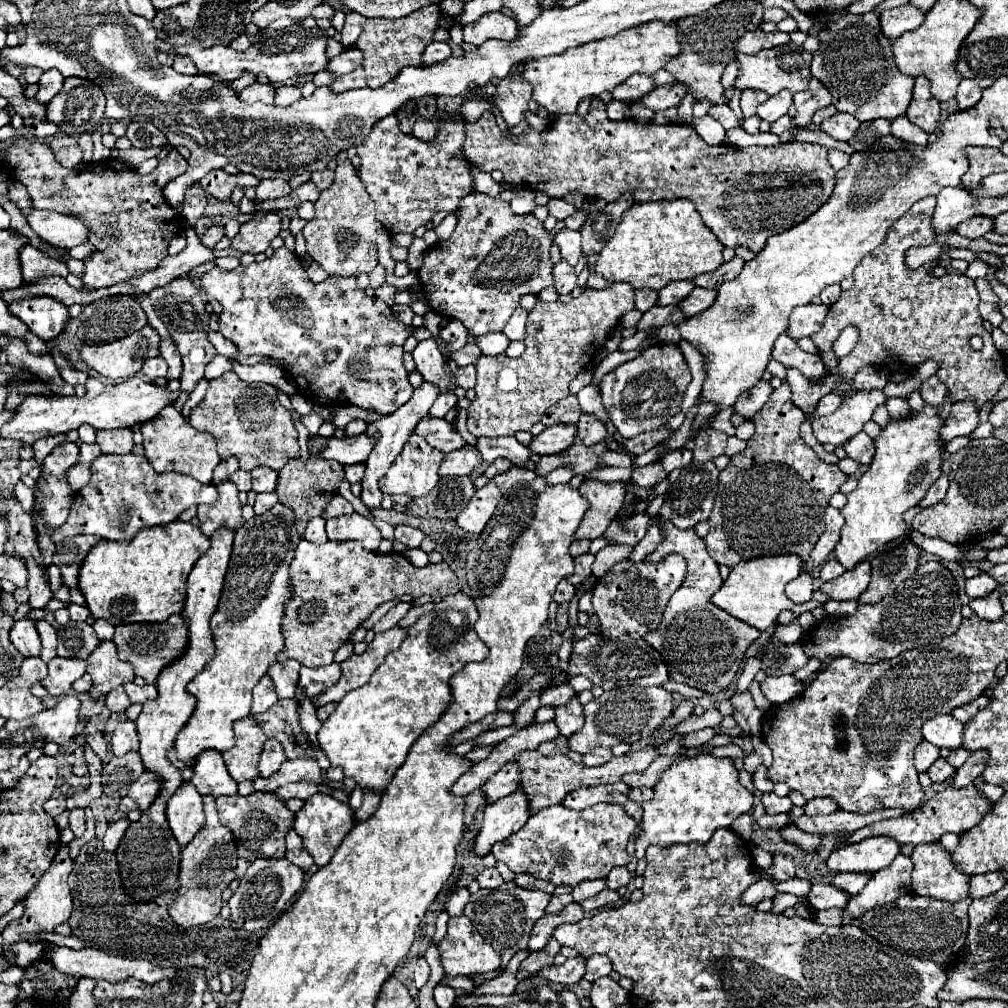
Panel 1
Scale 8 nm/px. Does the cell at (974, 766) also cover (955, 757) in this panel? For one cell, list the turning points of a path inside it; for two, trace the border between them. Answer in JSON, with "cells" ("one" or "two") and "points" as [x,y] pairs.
{"cells":"two","points":[[956,769],[960,768],[960,766],[962,766],[962,764],[964,764],[964,762],[968,760],[971,751]]}

